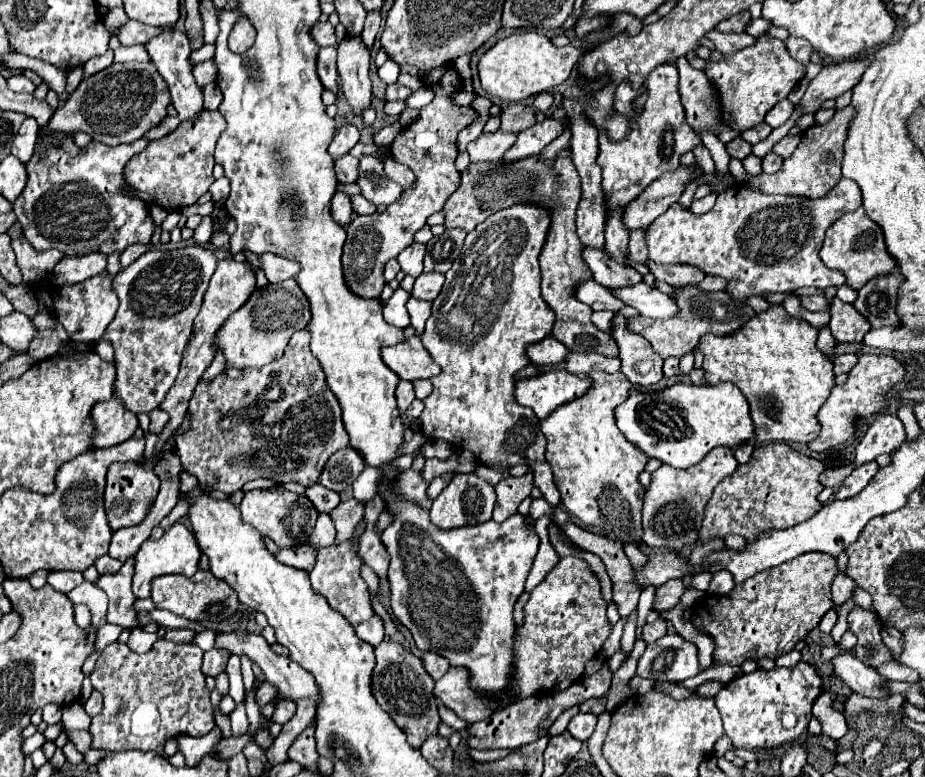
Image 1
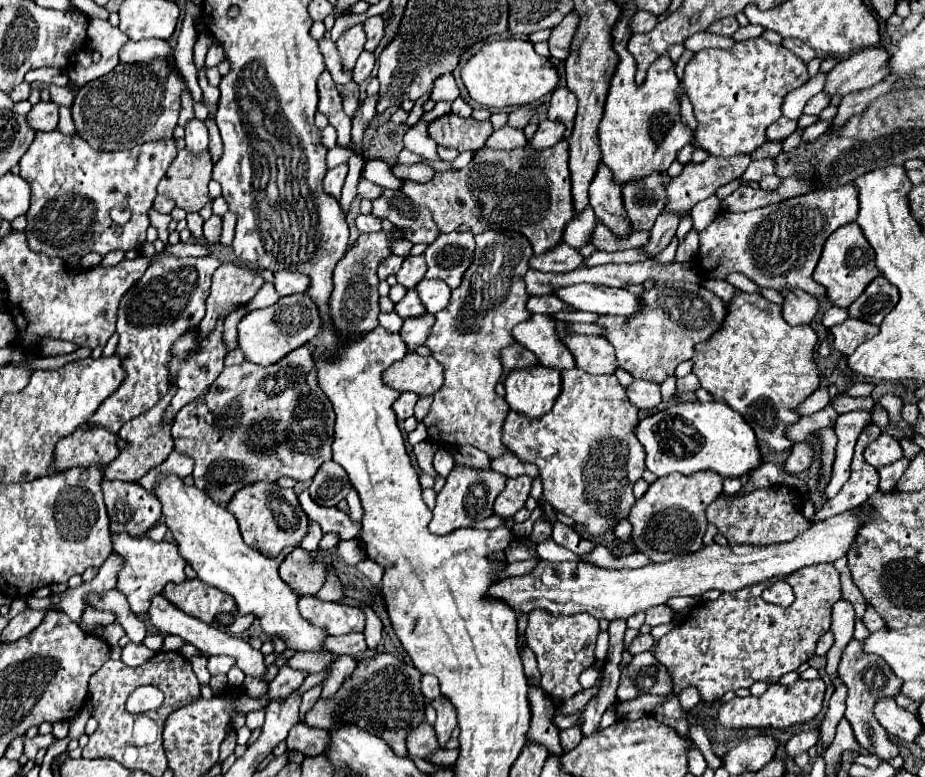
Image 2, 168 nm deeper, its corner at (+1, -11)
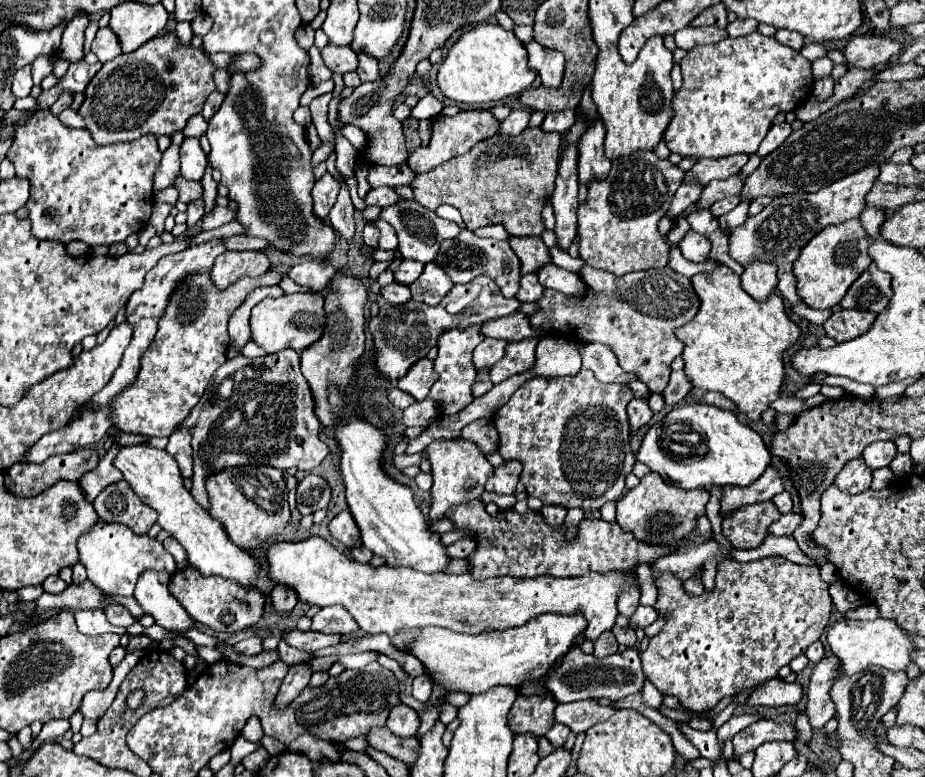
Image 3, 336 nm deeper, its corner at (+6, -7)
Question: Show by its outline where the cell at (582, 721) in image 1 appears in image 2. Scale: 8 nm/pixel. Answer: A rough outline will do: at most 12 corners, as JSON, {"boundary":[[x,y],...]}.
{"boundary":[[581,728],[559,732],[563,750],[571,750],[583,738]]}

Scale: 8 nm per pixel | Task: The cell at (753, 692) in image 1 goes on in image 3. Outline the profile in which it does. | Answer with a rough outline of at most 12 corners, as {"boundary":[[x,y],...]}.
{"boundary":[[774,678],[756,686],[748,706],[788,706],[804,698],[802,684]]}

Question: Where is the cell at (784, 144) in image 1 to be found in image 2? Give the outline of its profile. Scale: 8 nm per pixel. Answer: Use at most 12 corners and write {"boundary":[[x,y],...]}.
{"boundary":[[773,158],[755,160],[741,174],[741,184],[761,182],[775,172]]}

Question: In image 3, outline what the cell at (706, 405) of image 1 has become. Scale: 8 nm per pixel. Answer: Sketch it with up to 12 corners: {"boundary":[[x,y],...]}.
{"boundary":[[674,408],[636,460],[680,488],[748,486],[770,464],[732,410]]}

